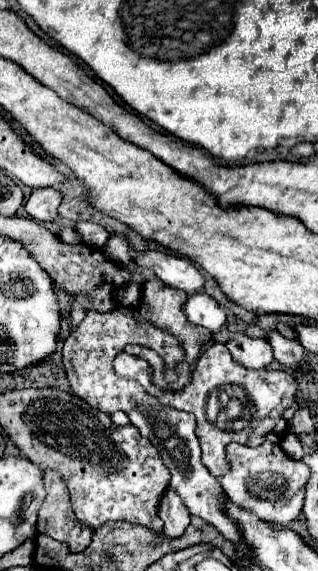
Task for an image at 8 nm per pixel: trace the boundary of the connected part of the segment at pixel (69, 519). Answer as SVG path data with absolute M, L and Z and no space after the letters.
M44 472L44 488L46 500L38 512L38 532L68 544L72 552L82 552L82 548L88 546L94 530L76 520L68 500L66 484L58 472Z

